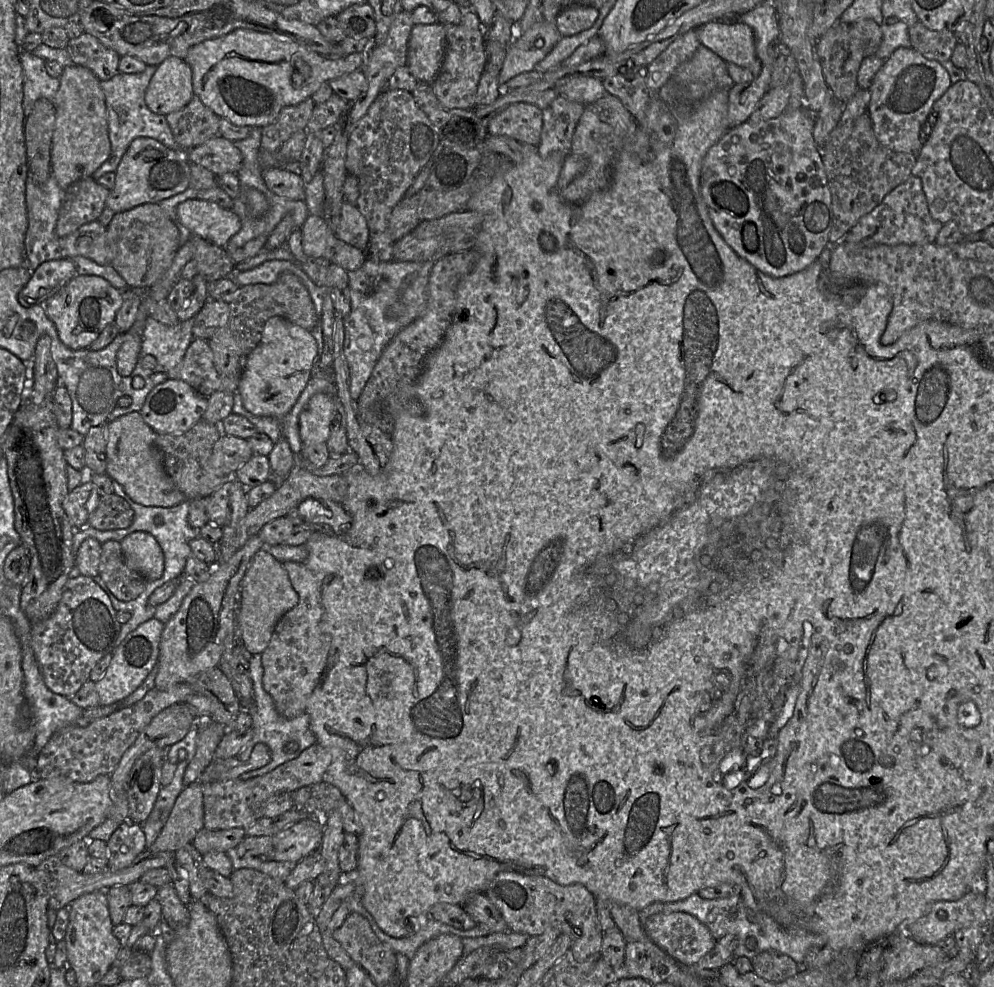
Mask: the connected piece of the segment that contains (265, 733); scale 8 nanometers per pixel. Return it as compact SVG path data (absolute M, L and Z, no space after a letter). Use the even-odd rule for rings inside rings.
M245 647L242 648L242 653L249 661L249 671L254 690L254 702L252 706L244 708L252 717L253 737L236 757L242 762L247 761L250 758L254 746L258 743L266 744L271 754L270 761L266 765L255 770L246 771L239 777L242 780L248 780L264 775L279 765L297 758L302 751L316 743L316 737L310 729L310 716L305 711L292 719L287 719L277 712L272 697L263 688L262 679L264 669L261 661L261 654L252 654ZM290 742L297 743L298 748L295 752L285 751L285 746Z

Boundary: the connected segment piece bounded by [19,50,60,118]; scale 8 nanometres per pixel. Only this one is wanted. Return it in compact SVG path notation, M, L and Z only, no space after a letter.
M20 50L19 60L23 69L22 107L26 118L38 99L46 98L54 104L60 80L49 76L45 69L45 60L31 52Z

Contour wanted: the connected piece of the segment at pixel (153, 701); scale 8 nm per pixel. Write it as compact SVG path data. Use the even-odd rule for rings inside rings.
M189 683L176 684L166 690L154 688L142 700L121 707L112 714L94 720L86 727L68 725L55 732L37 757L33 780L65 777L72 781L88 783L99 775L110 775L117 768L124 753L135 742L139 734L161 711L177 703L183 703L195 694Z

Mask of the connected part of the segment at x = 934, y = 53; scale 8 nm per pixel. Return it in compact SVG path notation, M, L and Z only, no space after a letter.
M919 20L909 28L908 33L913 49L925 58L940 63L951 59L955 47L959 43L956 34L930 30Z

